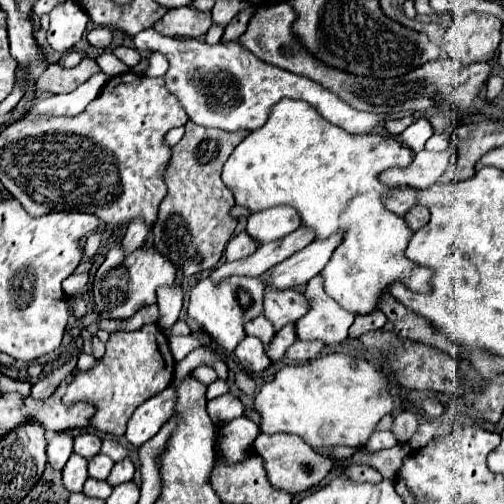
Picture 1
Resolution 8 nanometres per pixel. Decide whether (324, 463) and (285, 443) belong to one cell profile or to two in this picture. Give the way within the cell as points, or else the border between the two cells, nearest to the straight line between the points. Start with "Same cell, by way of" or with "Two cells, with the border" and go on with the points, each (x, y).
Same cell, by way of (305, 452)

